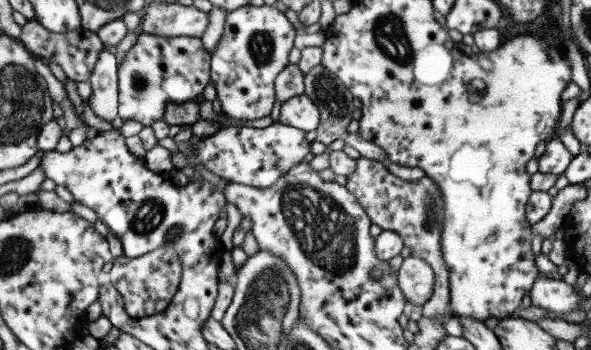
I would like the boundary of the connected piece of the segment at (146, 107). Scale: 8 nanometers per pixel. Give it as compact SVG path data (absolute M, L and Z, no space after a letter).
M139 35L117 66L118 121L133 119L149 126L162 119L169 103L181 105L186 101L195 101L210 80L209 58L210 53L203 49L197 37Z

